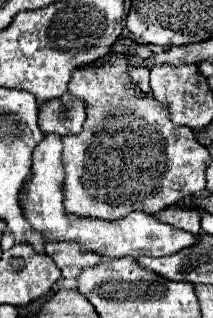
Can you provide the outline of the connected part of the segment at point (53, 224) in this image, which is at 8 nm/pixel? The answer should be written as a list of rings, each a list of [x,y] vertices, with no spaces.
[[[47,134],[41,144],[33,152],[33,168],[31,178],[25,186],[25,194],[21,196],[21,208],[27,222],[39,230],[49,240],[73,240],[87,250],[95,250],[105,258],[121,258],[121,256],[169,256],[183,248],[189,248],[195,242],[195,236],[189,232],[181,232],[179,228],[171,228],[163,224],[155,216],[145,212],[131,212],[121,220],[95,220],[95,218],[77,218],[69,220],[63,206],[63,164],[61,164],[61,136]]]

